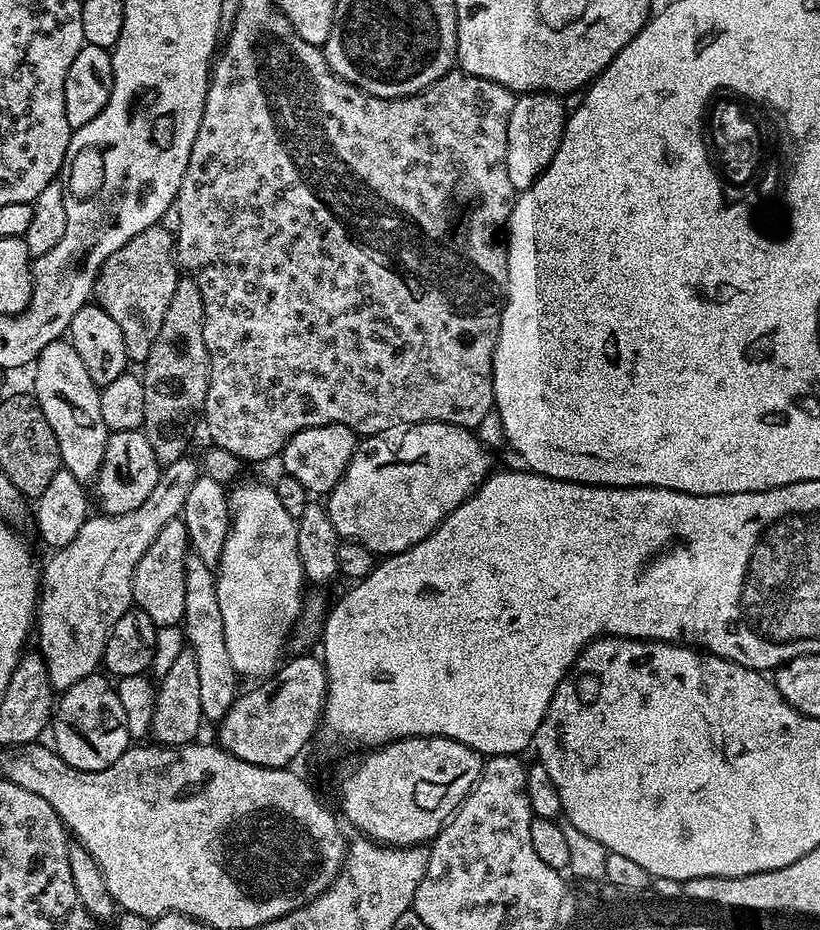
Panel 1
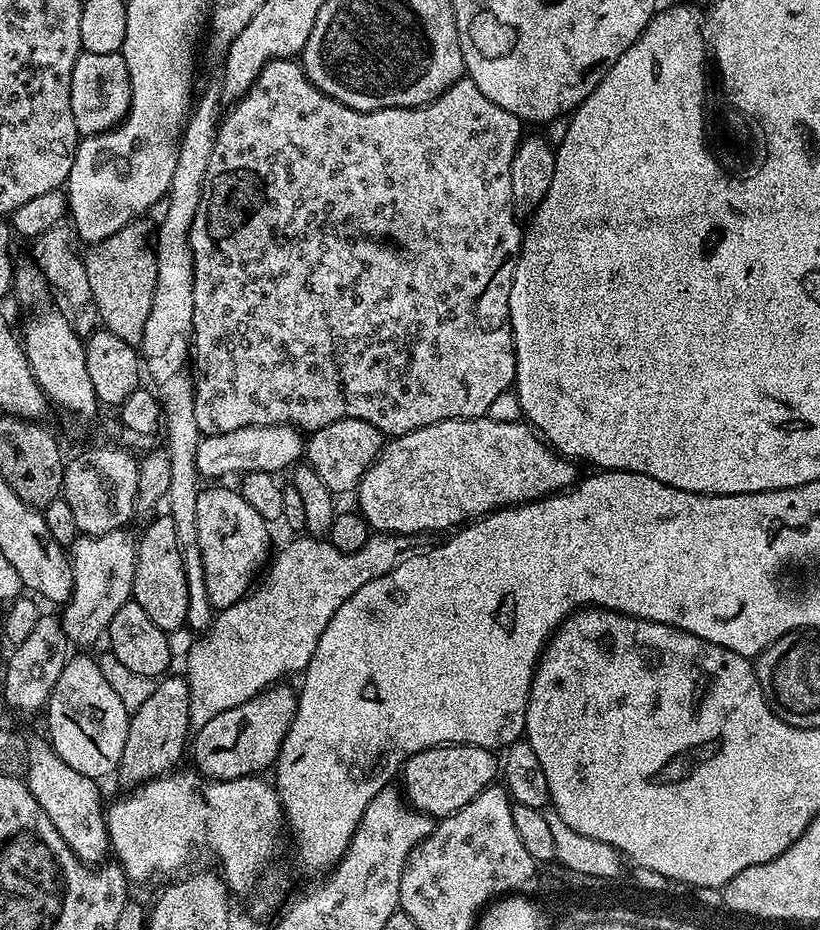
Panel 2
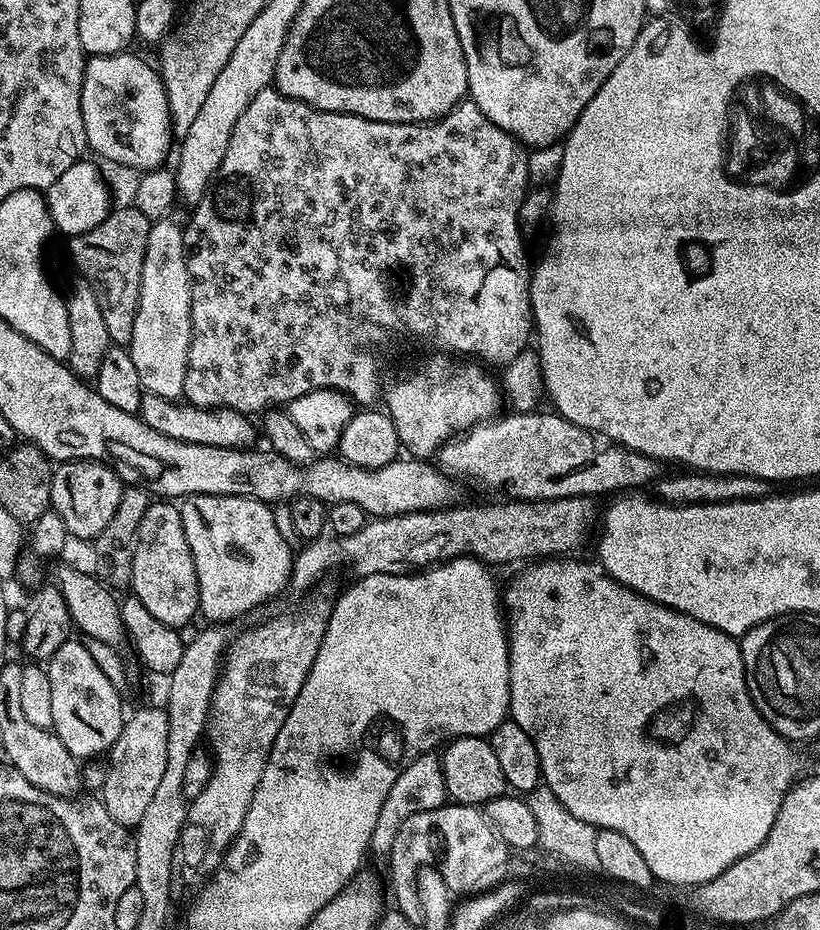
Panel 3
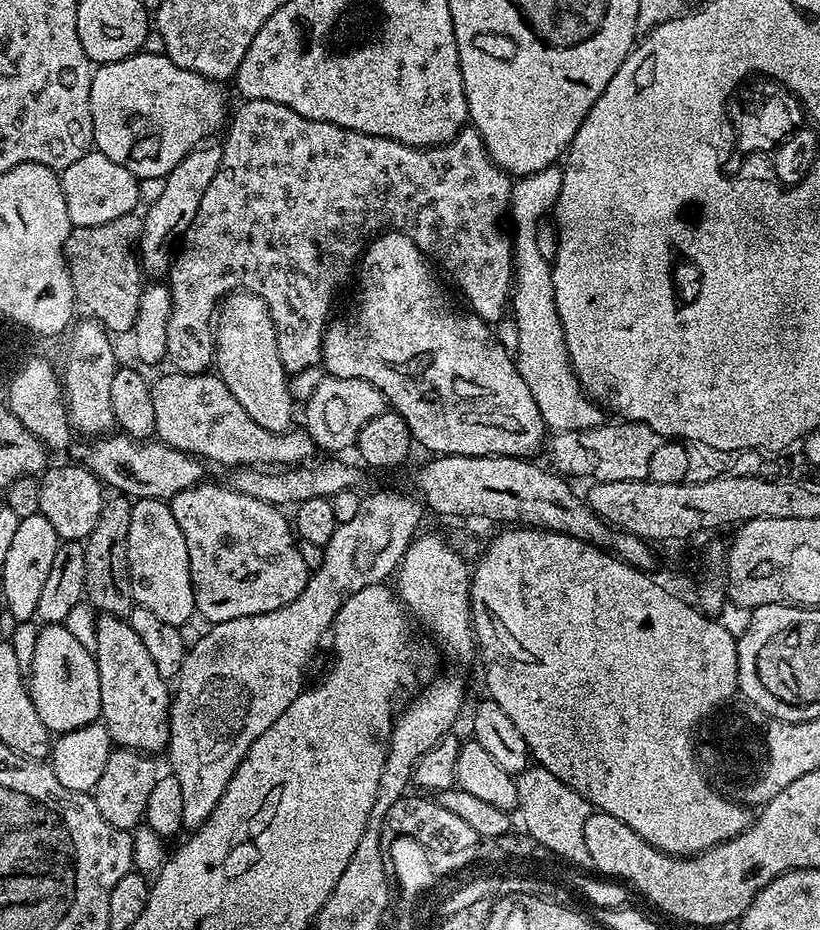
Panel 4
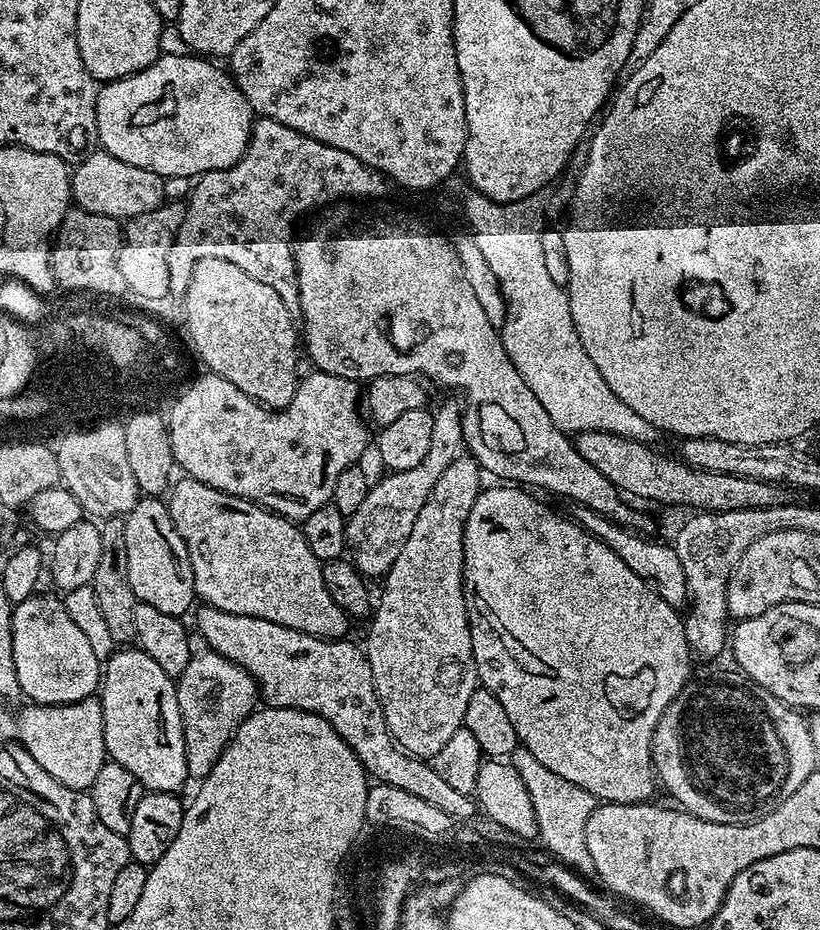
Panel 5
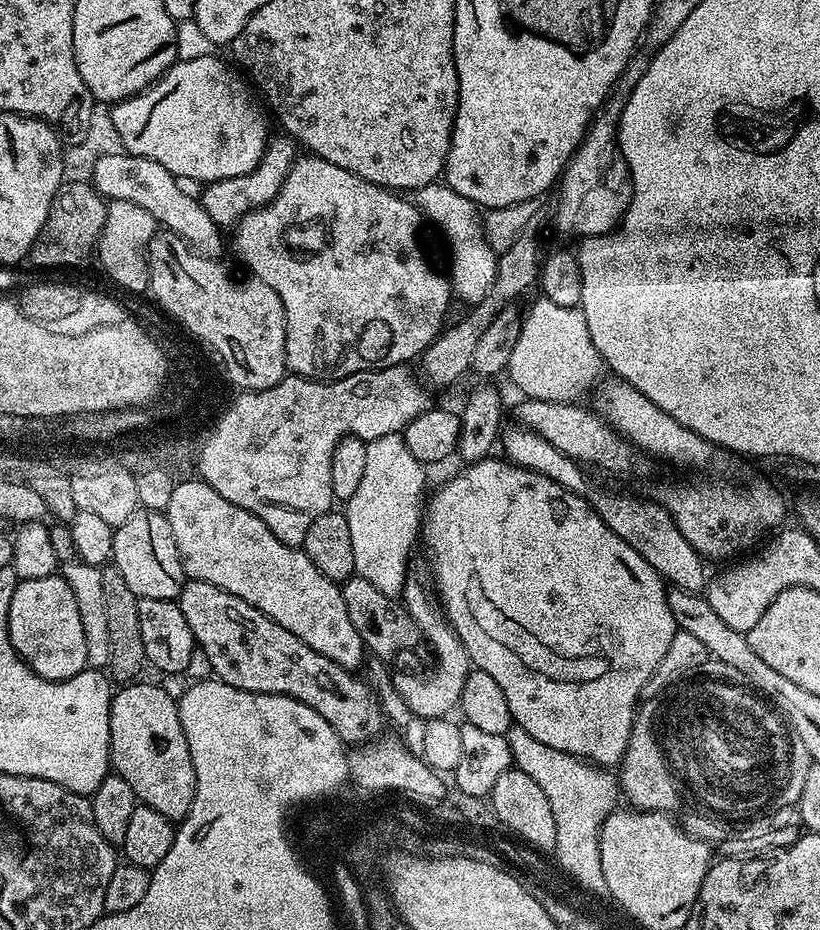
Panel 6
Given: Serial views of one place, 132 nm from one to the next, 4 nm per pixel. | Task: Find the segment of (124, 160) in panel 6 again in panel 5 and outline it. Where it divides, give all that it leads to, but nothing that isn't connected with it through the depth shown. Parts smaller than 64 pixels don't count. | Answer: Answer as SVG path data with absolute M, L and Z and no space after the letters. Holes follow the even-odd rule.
M97 150L75 165L72 172L72 199L87 212L131 218L159 208L165 203L166 197L164 180L159 174L119 161L110 153Z

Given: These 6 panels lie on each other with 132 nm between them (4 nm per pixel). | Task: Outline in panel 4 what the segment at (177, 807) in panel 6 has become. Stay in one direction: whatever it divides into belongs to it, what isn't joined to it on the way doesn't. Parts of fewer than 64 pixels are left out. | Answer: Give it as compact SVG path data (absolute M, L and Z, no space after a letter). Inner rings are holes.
M123 616L96 617L98 682L102 690L100 715L113 745L145 754L163 753L170 734L170 684L158 674L142 638Z

